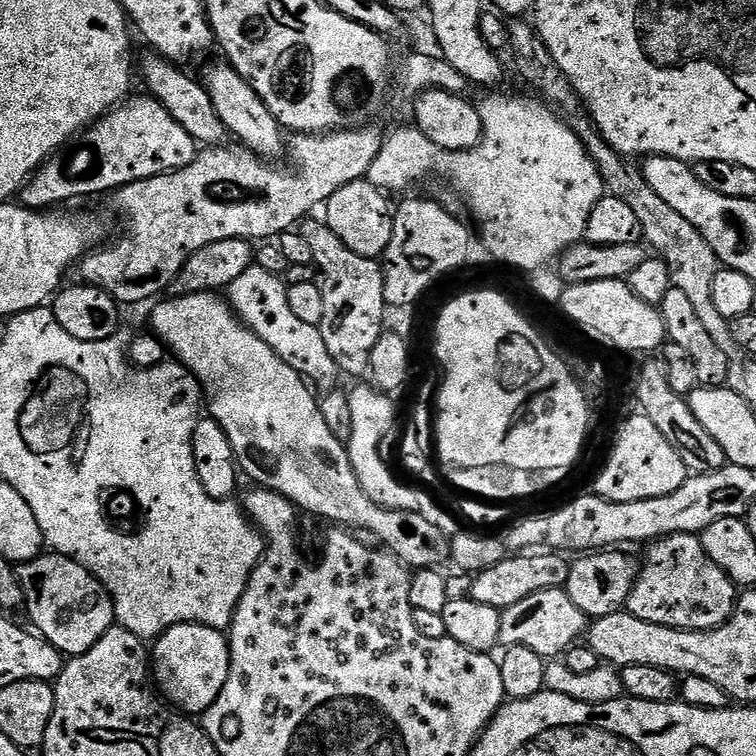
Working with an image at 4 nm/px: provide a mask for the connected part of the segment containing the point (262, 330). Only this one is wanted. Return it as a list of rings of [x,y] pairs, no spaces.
[[[255,266],[250,267],[246,274],[234,278],[232,285],[226,289],[226,300],[232,311],[244,321],[245,326],[254,334],[258,334],[258,338],[262,338],[262,342],[266,342],[266,346],[270,346],[270,350],[274,350],[274,354],[278,354],[278,358],[286,362],[286,366],[294,366],[294,370],[298,370],[298,374],[303,376],[309,385],[320,390],[337,387],[336,376],[341,375],[339,366],[330,355],[330,350],[326,350],[326,342],[319,327],[300,321],[290,311],[288,284],[281,277]]]

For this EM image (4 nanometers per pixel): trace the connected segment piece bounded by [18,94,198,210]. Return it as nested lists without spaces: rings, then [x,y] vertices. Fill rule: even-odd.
[[[141,94],[137,100],[132,99],[125,99],[101,120],[84,129],[84,148],[92,152],[92,165],[85,176],[72,180],[71,174],[64,172],[61,157],[51,156],[20,189],[19,203],[26,208],[52,210],[79,196],[112,194],[127,184],[190,166],[198,151],[196,140],[190,138],[190,134],[186,134],[186,130],[182,130],[182,126],[178,126],[178,122],[174,122],[174,118],[170,118],[166,109],[151,96]]]

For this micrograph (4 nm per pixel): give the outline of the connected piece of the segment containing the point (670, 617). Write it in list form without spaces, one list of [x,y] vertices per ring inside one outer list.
[[[699,535],[665,536],[647,545],[644,564],[639,565],[636,584],[628,595],[627,611],[658,626],[705,632],[732,617],[738,585],[706,554]]]

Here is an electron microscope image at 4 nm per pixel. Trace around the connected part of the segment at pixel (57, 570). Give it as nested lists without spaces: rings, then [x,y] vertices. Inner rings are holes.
[[[41,554],[33,560],[19,565],[18,575],[24,591],[26,613],[33,620],[35,631],[52,643],[65,657],[71,658],[86,654],[102,634],[106,634],[116,624],[116,607],[112,604],[112,596],[99,578],[90,574],[86,566],[70,556],[59,554]]]

